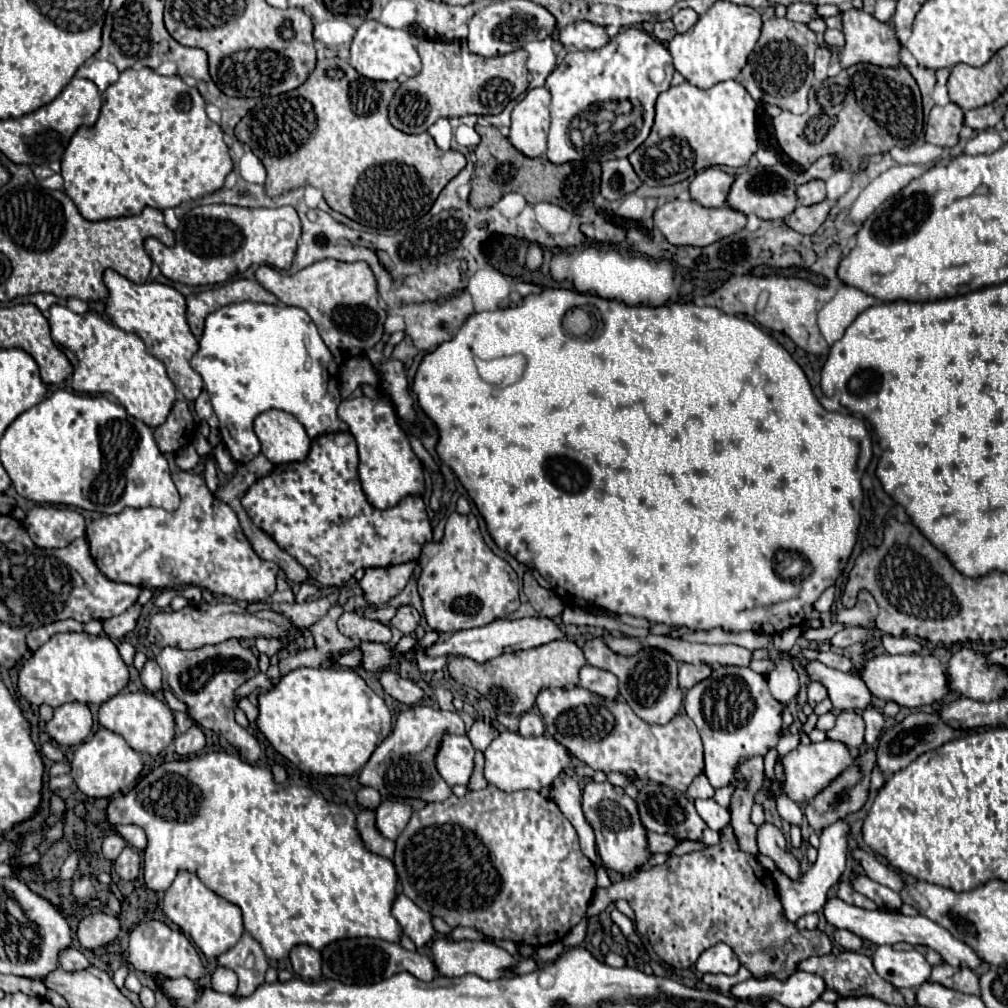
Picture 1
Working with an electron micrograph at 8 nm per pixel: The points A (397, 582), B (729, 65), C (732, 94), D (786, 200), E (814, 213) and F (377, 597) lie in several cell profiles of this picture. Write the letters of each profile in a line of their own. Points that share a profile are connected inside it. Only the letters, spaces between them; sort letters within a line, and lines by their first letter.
A F
B
C
D
E

